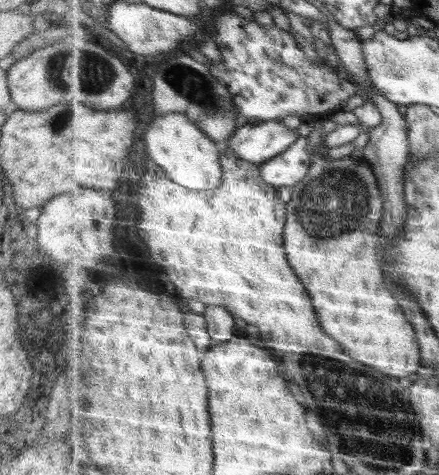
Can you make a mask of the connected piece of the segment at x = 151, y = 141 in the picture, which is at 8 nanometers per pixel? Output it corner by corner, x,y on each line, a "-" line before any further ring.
157,114
147,129
145,144
147,145
147,152
150,158
155,163
158,163
174,182
187,186
192,190
216,190
219,189
219,186
223,185
224,169
221,156
223,155
224,148
187,114

